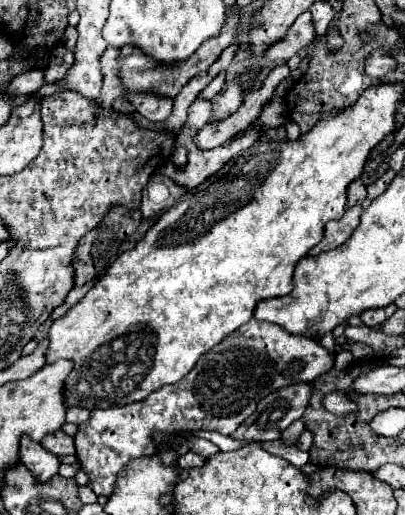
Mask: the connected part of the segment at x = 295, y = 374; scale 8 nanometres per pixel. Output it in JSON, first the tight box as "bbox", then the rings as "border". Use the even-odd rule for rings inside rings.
{"bbox":[73,319,333,497],"border":[[[251,319],[227,335],[217,349],[205,353],[205,357],[197,361],[197,369],[193,369],[185,381],[167,385],[145,397],[145,401],[127,407],[111,407],[105,411],[93,409],[91,417],[79,425],[79,431],[73,437],[79,465],[91,477],[91,489],[97,495],[109,497],[121,469],[135,459],[155,455],[155,433],[183,435],[187,431],[205,429],[231,435],[253,413],[269,389],[275,391],[289,383],[315,381],[331,367],[333,355],[317,341],[293,337],[279,325]]]}

